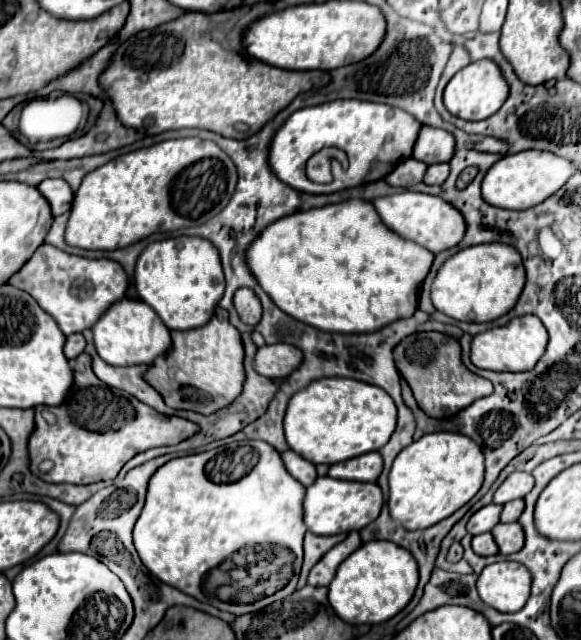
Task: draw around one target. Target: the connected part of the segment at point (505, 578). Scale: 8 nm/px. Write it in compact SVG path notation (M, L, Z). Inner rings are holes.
M500 561L480 573L478 593L486 605L502 613L516 613L530 597L530 583L532 575L522 563Z

